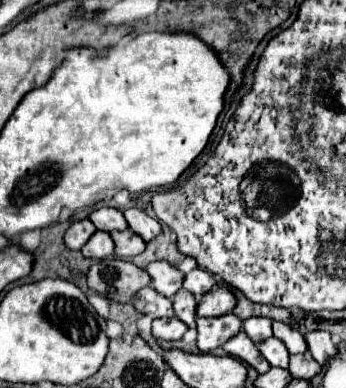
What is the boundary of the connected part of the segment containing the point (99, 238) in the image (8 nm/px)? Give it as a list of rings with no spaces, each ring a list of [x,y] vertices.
[[[97,230],[91,240],[81,248],[83,256],[85,258],[93,258],[93,260],[103,260],[103,258],[109,258],[113,256],[113,250],[115,250],[115,244],[113,244],[113,238],[103,232],[103,230]]]

